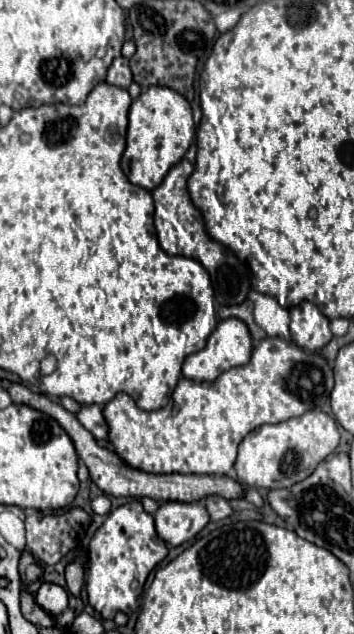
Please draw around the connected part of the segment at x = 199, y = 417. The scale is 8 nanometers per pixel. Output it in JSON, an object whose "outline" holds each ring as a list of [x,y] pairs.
{"outline":[[[265,337],[255,349],[253,349],[253,355],[251,355],[251,361],[247,365],[241,365],[241,367],[233,367],[225,373],[221,373],[215,381],[211,383],[203,383],[203,381],[191,381],[191,379],[179,379],[169,403],[163,407],[163,409],[157,409],[157,411],[143,411],[137,407],[137,403],[127,395],[127,393],[117,393],[103,409],[103,415],[109,423],[109,441],[111,445],[115,447],[117,455],[131,467],[135,469],[141,469],[141,471],[147,471],[147,473],[199,473],[199,475],[225,475],[233,465],[235,465],[235,457],[237,457],[237,445],[239,441],[255,427],[261,427],[261,425],[267,425],[267,423],[281,423],[281,421],[287,421],[291,417],[297,417],[297,415],[303,415],[315,407],[321,407],[327,399],[329,399],[329,393],[333,389],[333,369],[329,367],[329,363],[317,355],[317,353],[307,353],[303,351],[301,347],[297,347],[295,343],[289,343],[285,341],[283,337]]]}

